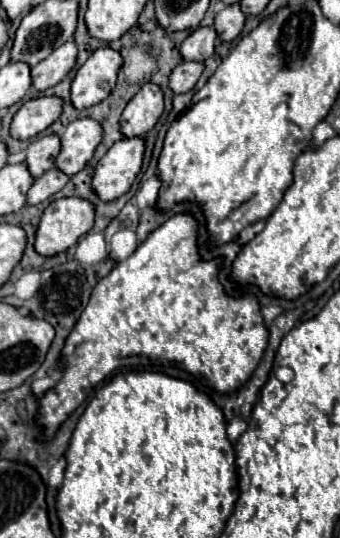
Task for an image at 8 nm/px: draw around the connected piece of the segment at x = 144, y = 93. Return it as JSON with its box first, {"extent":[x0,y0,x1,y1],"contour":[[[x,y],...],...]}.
{"extent":[119,83,163,137],"contour":[[[145,83],[123,109],[119,131],[123,133],[123,137],[143,137],[147,131],[153,129],[161,113],[163,91],[153,83]]]}

